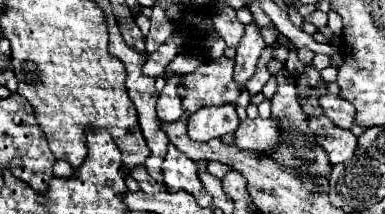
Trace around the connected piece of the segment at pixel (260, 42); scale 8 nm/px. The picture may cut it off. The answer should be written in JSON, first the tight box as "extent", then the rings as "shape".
{"extent":[234,22,264,84],"shape":[[[250,22],[246,24],[246,30],[244,30],[244,36],[236,48],[236,68],[234,68],[234,80],[238,84],[244,84],[252,74],[254,74],[254,68],[258,64],[258,58],[262,54],[262,48],[264,48],[264,38],[260,34],[260,28],[258,24]]]}

